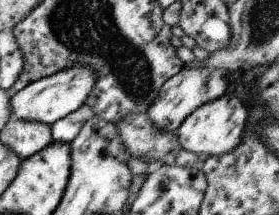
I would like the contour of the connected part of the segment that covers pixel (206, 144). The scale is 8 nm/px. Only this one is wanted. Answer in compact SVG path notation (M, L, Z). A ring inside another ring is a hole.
M224 93L220 97L199 105L175 129L174 134L182 149L198 154L201 159L231 152L242 137L247 116L245 102L237 93Z

